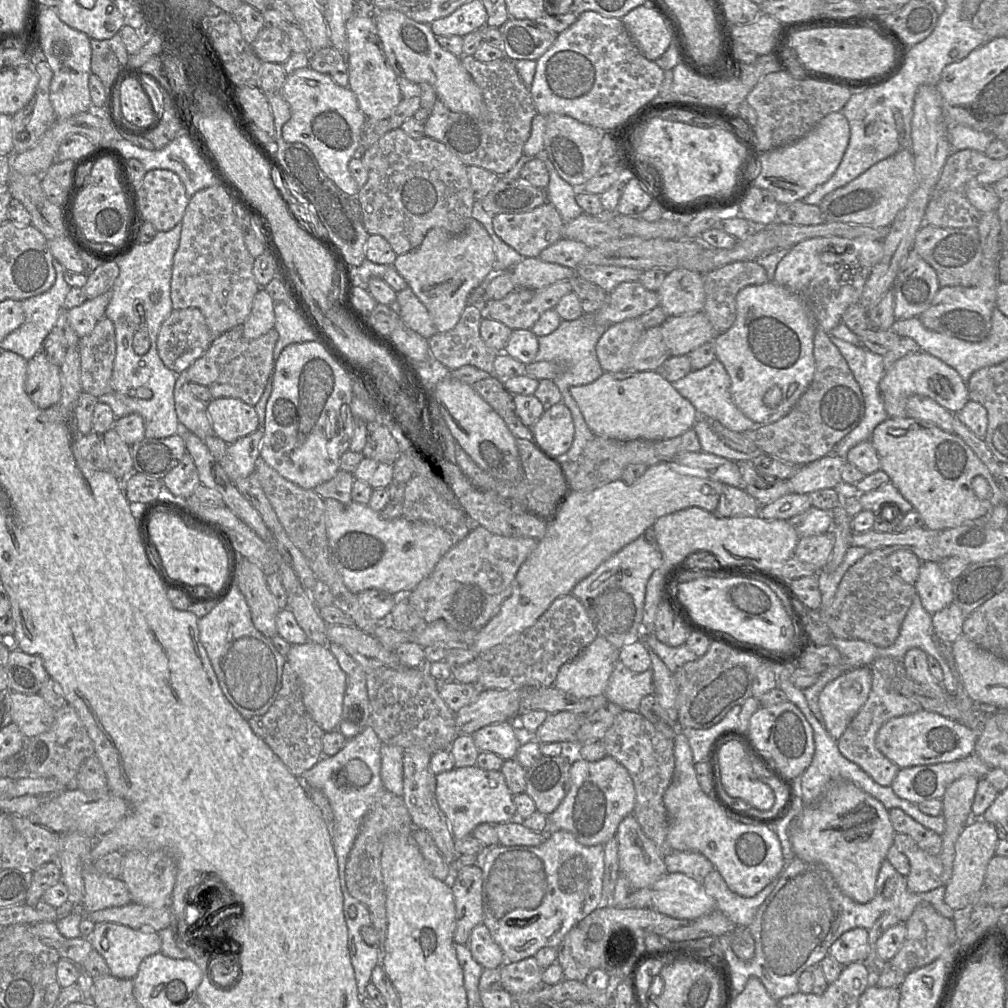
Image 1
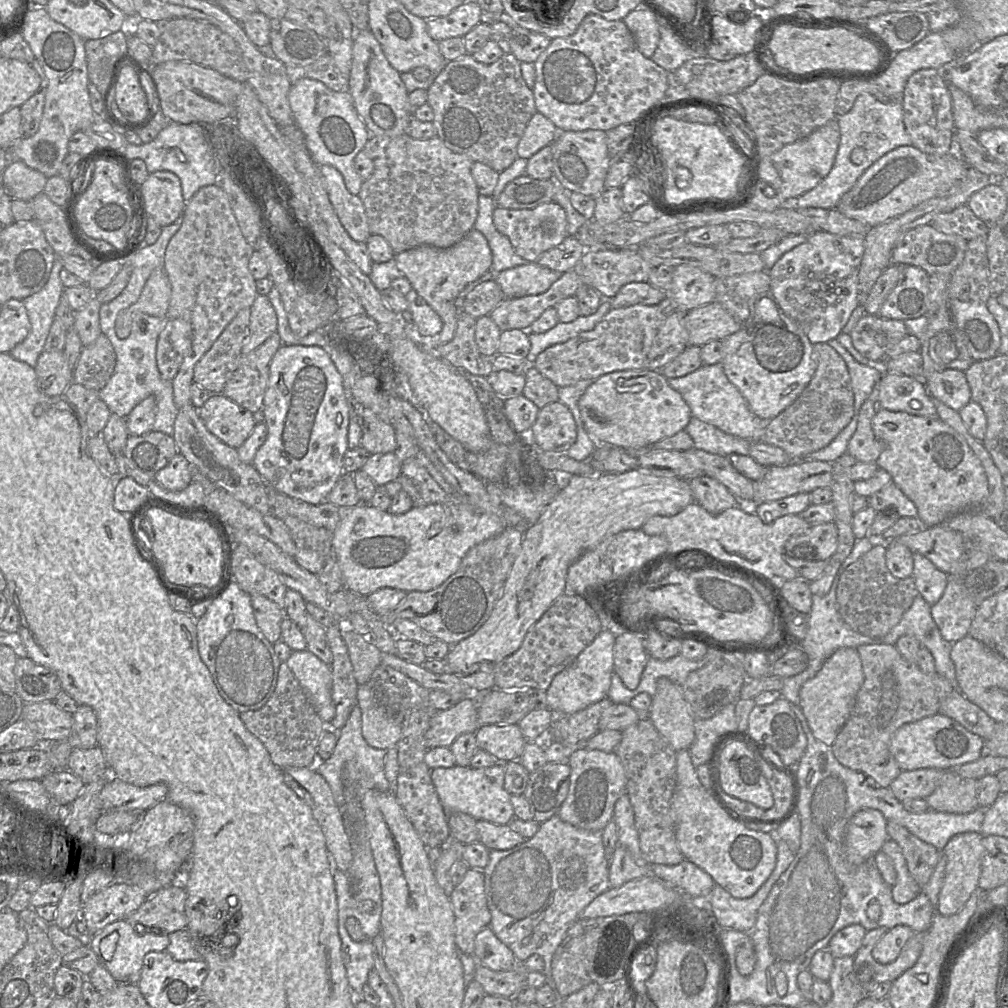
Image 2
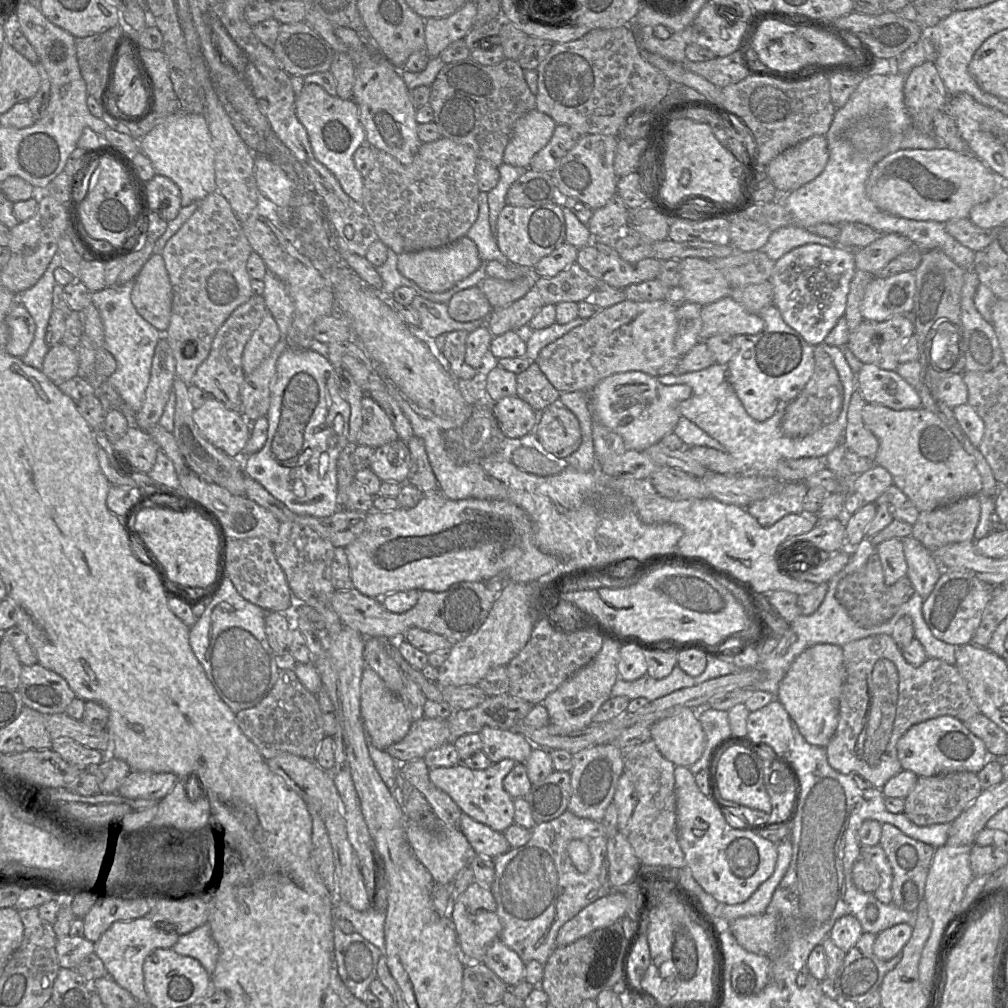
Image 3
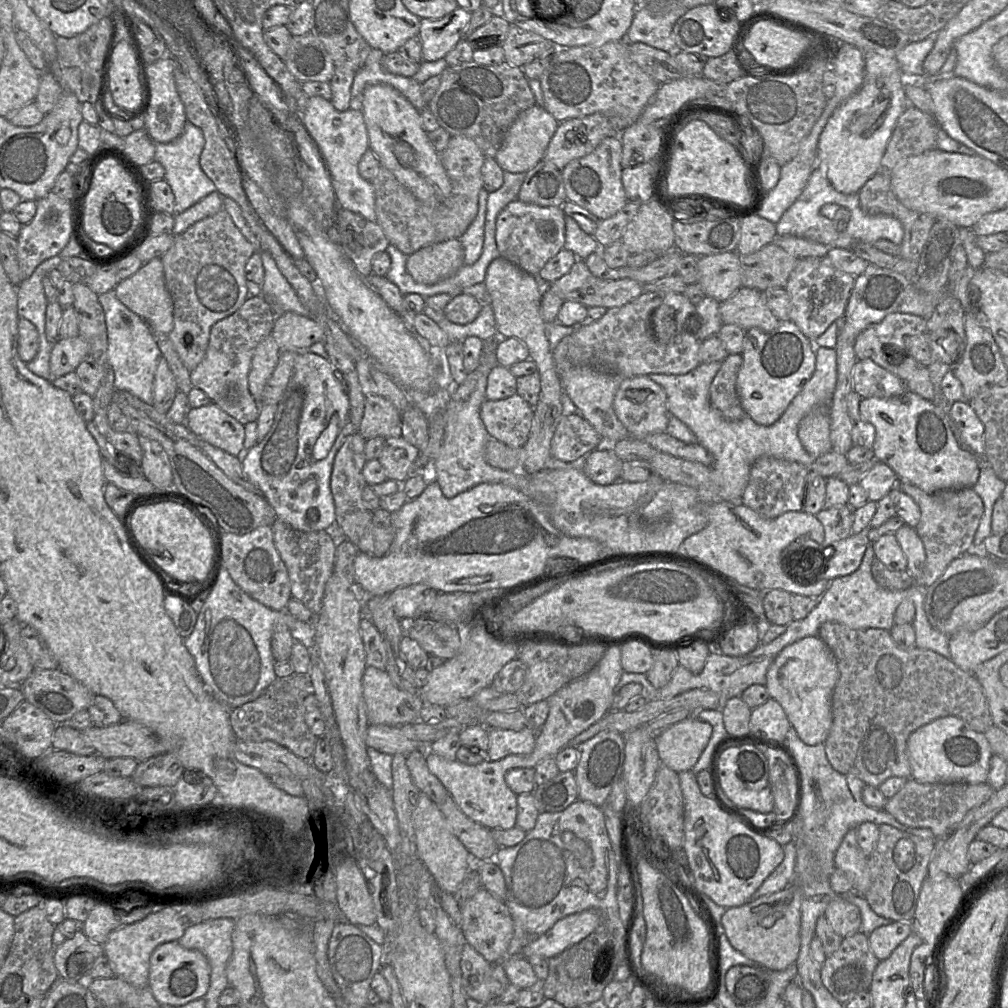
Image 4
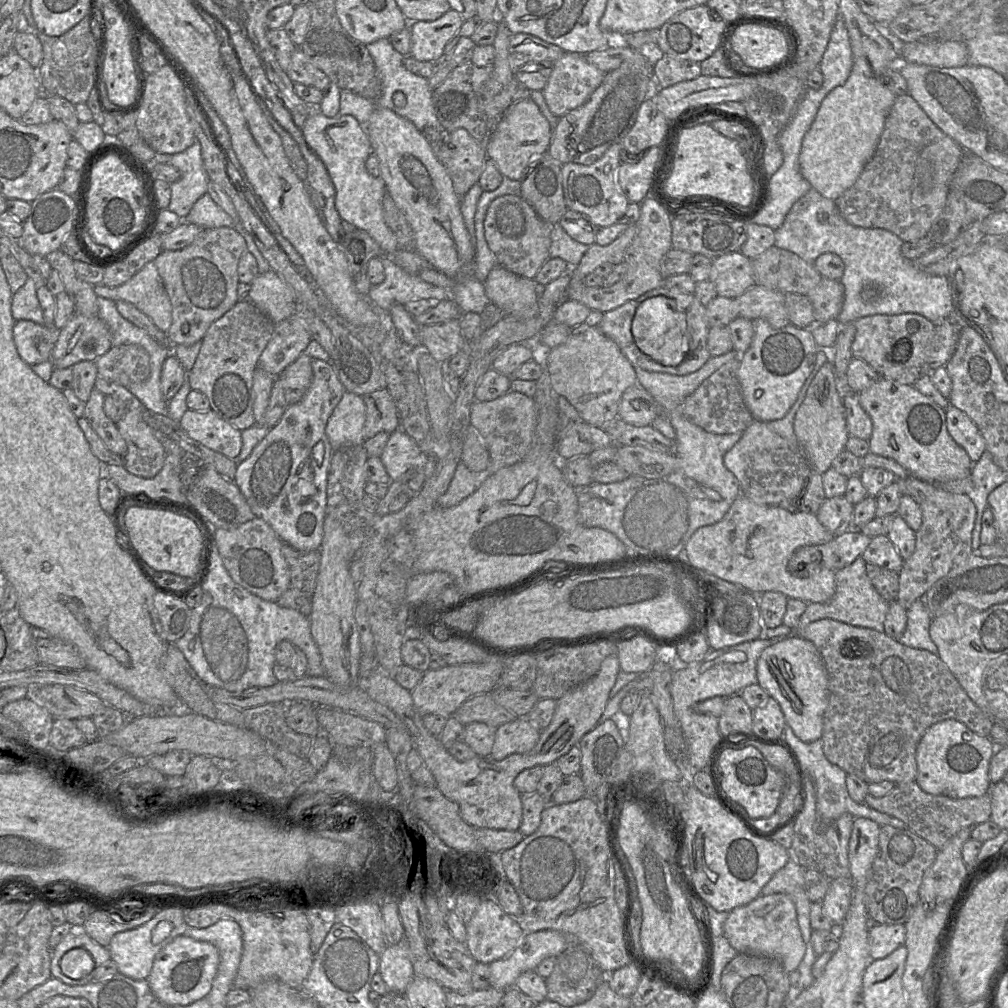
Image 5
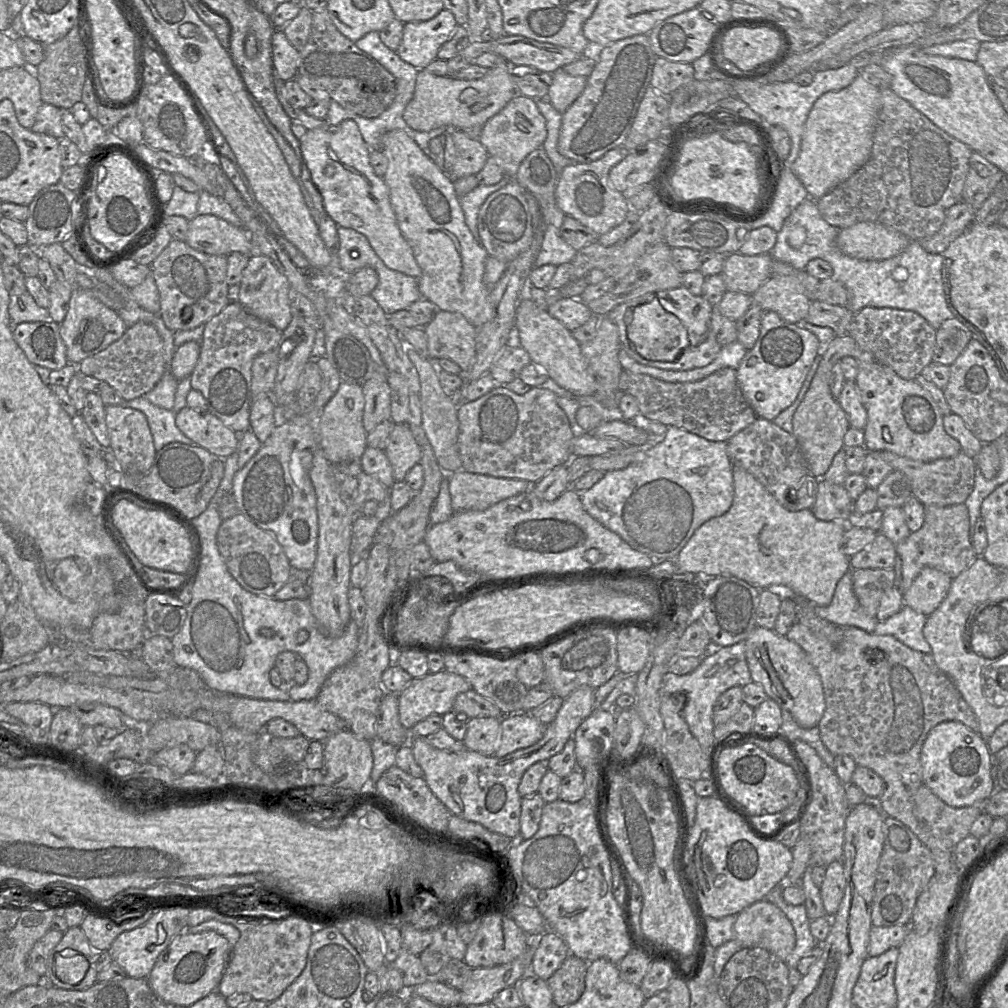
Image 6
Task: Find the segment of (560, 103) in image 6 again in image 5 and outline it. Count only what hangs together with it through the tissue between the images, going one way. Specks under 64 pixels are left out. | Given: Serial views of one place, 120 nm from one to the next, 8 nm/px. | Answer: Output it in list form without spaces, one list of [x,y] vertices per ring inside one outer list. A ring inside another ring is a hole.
[[[564,53],[553,63],[552,72],[542,90],[549,110],[557,117],[584,104],[596,88],[602,83],[605,72],[587,62],[585,55]]]

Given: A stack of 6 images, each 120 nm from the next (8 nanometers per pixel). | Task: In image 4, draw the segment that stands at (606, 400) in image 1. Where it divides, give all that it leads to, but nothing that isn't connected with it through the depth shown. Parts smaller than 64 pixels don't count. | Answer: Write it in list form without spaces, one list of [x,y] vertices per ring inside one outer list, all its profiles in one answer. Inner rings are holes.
[[[647,375],[624,378],[616,392],[613,406],[630,437],[643,439],[648,434],[665,432],[667,428],[670,415],[667,411],[666,393]]]

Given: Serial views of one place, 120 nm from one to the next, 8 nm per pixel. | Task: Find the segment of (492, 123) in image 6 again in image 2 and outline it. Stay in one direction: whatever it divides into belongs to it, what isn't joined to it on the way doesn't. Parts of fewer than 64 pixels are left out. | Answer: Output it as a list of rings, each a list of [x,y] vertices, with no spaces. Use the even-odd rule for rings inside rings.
[[[537,111],[528,122],[517,145],[518,157],[528,160],[540,149],[551,144],[558,134],[553,122]]]

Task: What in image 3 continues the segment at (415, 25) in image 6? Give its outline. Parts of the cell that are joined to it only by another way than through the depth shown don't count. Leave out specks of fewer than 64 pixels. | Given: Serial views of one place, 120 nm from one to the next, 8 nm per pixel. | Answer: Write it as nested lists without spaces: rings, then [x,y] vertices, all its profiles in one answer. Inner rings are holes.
[[[466,1],[450,16],[425,19],[425,46],[429,57],[438,57],[451,43],[464,39],[473,27],[476,13],[476,3]]]

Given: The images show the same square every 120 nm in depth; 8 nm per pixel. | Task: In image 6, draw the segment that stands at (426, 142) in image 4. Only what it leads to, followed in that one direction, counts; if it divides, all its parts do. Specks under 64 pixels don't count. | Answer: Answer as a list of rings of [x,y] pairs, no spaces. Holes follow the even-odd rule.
[[[395,129],[385,133],[381,139],[380,150],[388,160],[383,179],[389,189],[390,201],[399,229],[412,247],[414,257],[422,270],[421,276],[417,278],[422,298],[434,303],[439,311],[460,313],[473,326],[479,328],[494,315],[493,303],[489,295],[490,286],[483,281],[488,253],[483,245],[479,245],[475,240],[465,222],[453,179],[441,170],[403,130]]]

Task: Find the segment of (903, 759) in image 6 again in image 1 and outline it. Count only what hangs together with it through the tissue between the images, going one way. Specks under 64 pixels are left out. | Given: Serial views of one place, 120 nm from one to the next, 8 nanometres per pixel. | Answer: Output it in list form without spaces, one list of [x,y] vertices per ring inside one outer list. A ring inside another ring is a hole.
[[[880,657],[875,659],[869,668],[872,673],[872,686],[868,699],[837,740],[837,746],[846,759],[857,764],[876,783],[881,786],[890,786],[900,768],[876,747],[877,732],[888,720],[915,713],[923,708],[919,702],[889,690],[892,679],[907,675],[900,660]]]

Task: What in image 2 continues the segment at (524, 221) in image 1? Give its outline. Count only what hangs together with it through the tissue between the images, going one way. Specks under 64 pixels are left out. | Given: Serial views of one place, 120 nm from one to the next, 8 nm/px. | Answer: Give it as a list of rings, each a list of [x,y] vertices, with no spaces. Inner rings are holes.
[[[553,201],[532,209],[496,207],[493,211],[493,223],[510,240],[515,252],[528,262],[536,262],[543,252],[556,247],[568,236],[566,212]]]

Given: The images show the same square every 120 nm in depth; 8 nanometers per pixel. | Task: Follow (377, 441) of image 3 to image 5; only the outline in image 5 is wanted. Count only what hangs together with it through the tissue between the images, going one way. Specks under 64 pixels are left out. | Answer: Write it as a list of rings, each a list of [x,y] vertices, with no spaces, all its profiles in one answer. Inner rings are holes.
[[[387,389],[363,396],[366,407],[364,439],[374,437],[379,432],[393,433],[400,429],[400,421],[395,402]]]

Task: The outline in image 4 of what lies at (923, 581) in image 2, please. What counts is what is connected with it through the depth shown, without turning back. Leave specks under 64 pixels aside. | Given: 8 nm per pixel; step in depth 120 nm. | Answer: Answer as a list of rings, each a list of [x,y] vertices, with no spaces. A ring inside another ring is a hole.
[[[903,525],[895,532],[895,537],[907,559],[906,571],[915,580],[923,572],[926,553],[915,528]]]

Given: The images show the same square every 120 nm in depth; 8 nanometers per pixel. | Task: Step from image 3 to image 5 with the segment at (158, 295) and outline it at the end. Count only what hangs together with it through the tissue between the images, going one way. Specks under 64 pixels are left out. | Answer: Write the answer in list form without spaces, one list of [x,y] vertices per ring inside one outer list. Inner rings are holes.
[[[154,261],[145,264],[127,282],[117,287],[93,286],[97,296],[113,301],[123,300],[143,312],[163,332],[172,322],[172,306]]]

